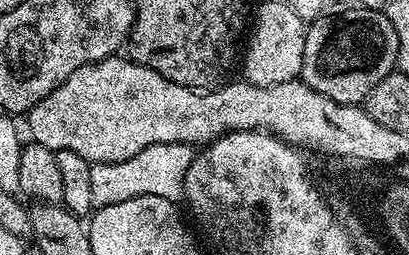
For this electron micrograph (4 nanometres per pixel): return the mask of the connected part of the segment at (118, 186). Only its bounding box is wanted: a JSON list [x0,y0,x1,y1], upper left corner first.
[90,141,195,207]

